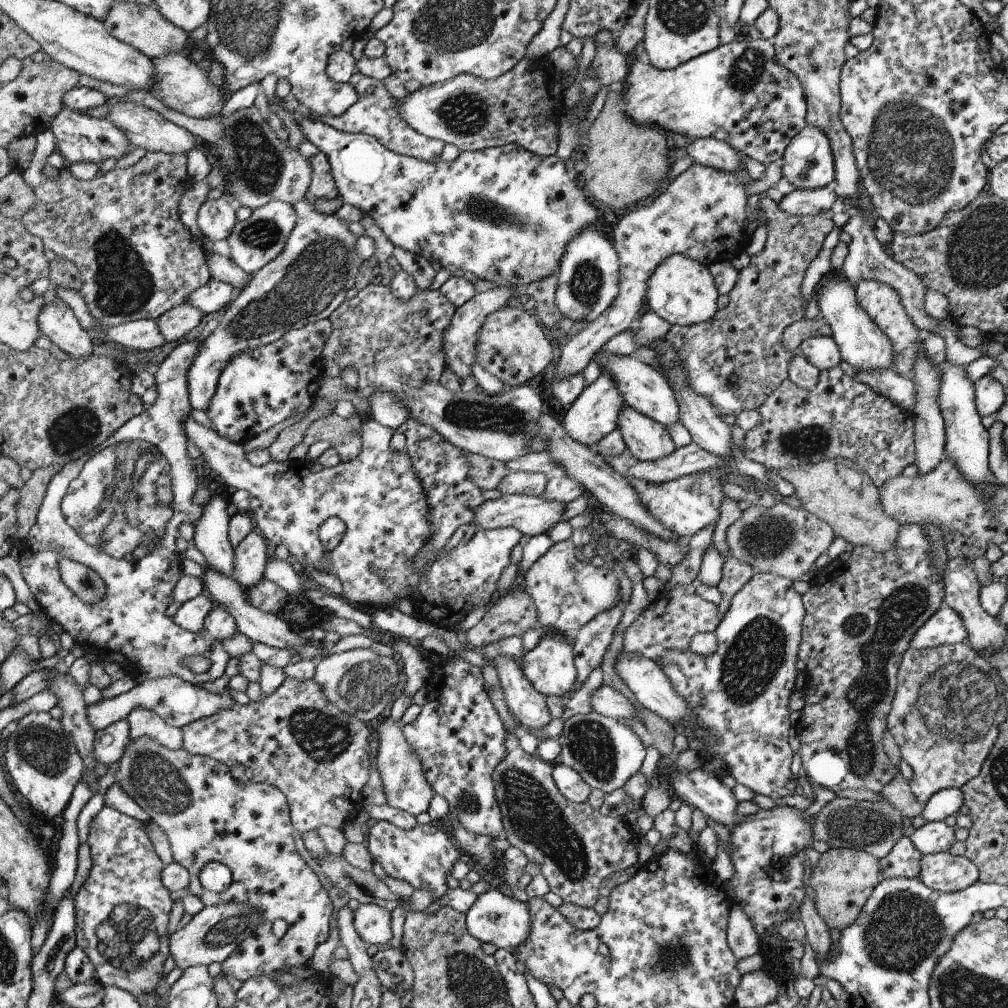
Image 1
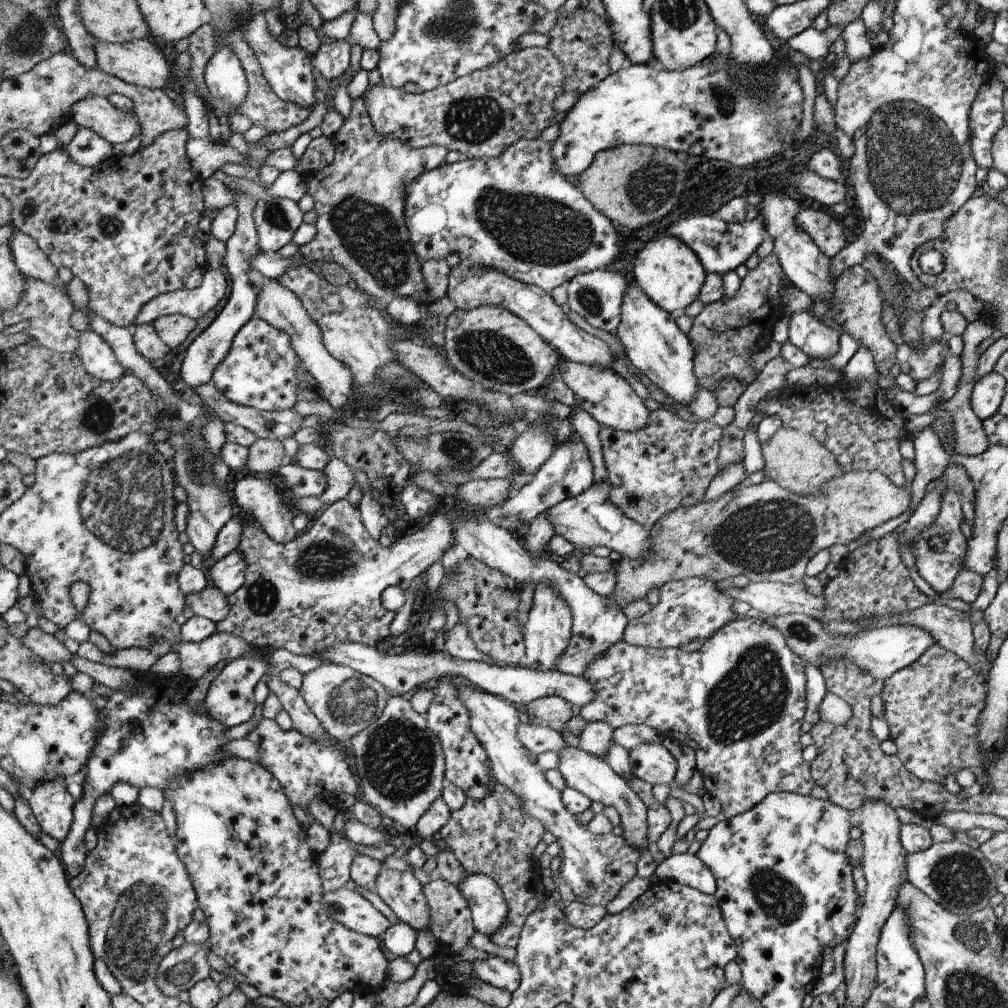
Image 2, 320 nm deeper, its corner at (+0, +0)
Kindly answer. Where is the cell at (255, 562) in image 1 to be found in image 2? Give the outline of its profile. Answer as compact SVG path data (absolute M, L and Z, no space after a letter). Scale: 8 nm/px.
M232 551L216 561L208 570L213 585L226 596L234 595L247 580L246 558L242 552Z

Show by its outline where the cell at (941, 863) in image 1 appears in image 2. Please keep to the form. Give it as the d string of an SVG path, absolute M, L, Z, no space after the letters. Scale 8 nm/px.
M956 839L932 843L926 850L908 853L905 867L910 884L957 915L969 915L985 909L991 903L992 896L999 892L993 864L980 849L974 849L968 843Z

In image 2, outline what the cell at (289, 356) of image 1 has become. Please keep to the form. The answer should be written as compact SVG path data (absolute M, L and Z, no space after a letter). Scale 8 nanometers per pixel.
M250 319L235 336L230 354L216 368L211 381L229 401L261 411L281 411L291 409L296 402L296 396L299 396L296 366L298 366L298 354L291 344L289 334L274 328L264 319Z

